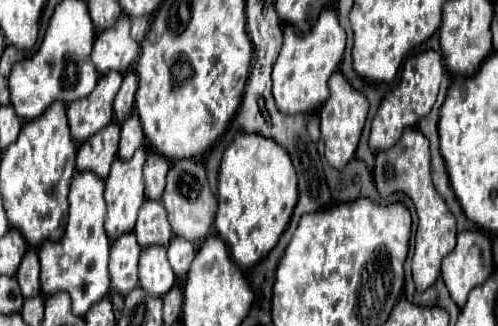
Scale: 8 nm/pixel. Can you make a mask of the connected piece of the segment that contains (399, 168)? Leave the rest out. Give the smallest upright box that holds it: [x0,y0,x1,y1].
[373,129,457,293]

